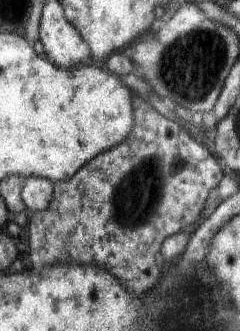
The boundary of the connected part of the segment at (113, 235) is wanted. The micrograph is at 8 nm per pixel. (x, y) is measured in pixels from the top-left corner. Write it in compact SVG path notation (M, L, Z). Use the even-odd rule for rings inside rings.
M136 92L132 94L132 108L136 118L132 134L128 134L120 146L92 158L66 182L52 183L53 197L44 212L28 212L29 256L38 272L44 266L64 262L68 252L68 262L96 264L102 270L114 270L114 276L124 280L128 290L142 294L152 288L160 276L154 260L164 240L202 216L210 192L224 175L222 168L202 139L194 137L184 125L165 118ZM118 184L138 186L120 188Z

